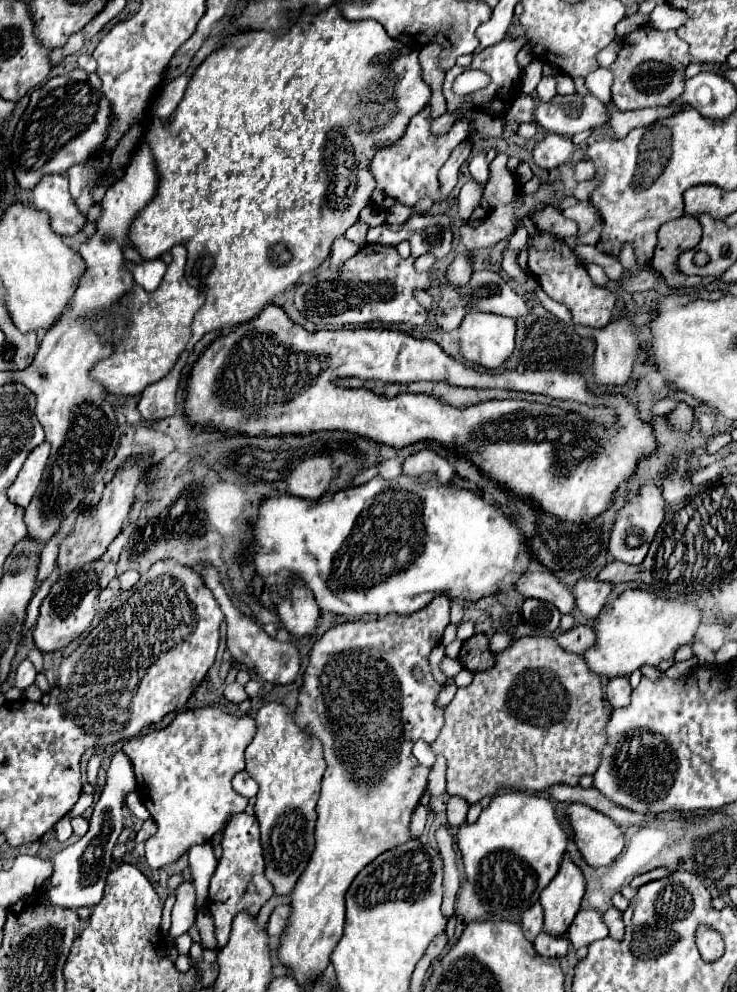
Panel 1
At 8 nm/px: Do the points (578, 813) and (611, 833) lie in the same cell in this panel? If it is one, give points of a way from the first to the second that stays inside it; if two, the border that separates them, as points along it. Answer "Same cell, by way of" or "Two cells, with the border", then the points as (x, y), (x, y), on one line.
Same cell, by way of (595, 819)

